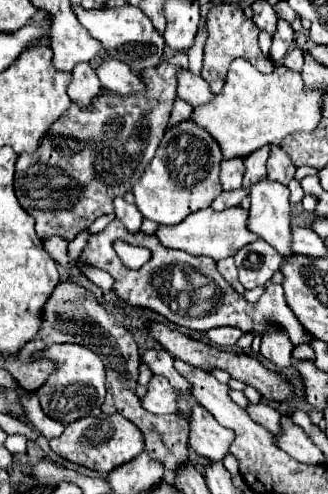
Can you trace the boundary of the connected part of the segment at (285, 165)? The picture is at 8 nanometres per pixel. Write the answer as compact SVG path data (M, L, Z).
M278 145L270 147L270 157L268 157L266 167L268 167L268 179L282 181L284 185L288 185L294 179L296 167L292 165L290 157Z

